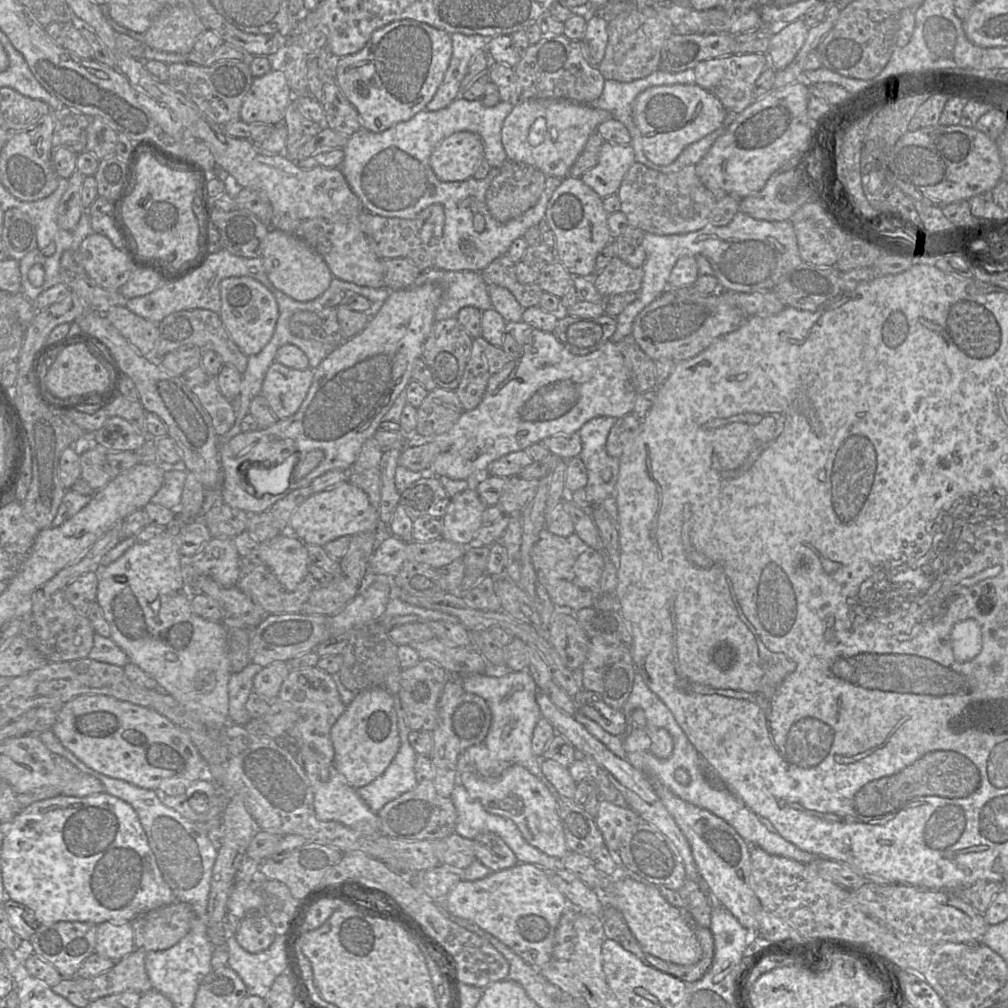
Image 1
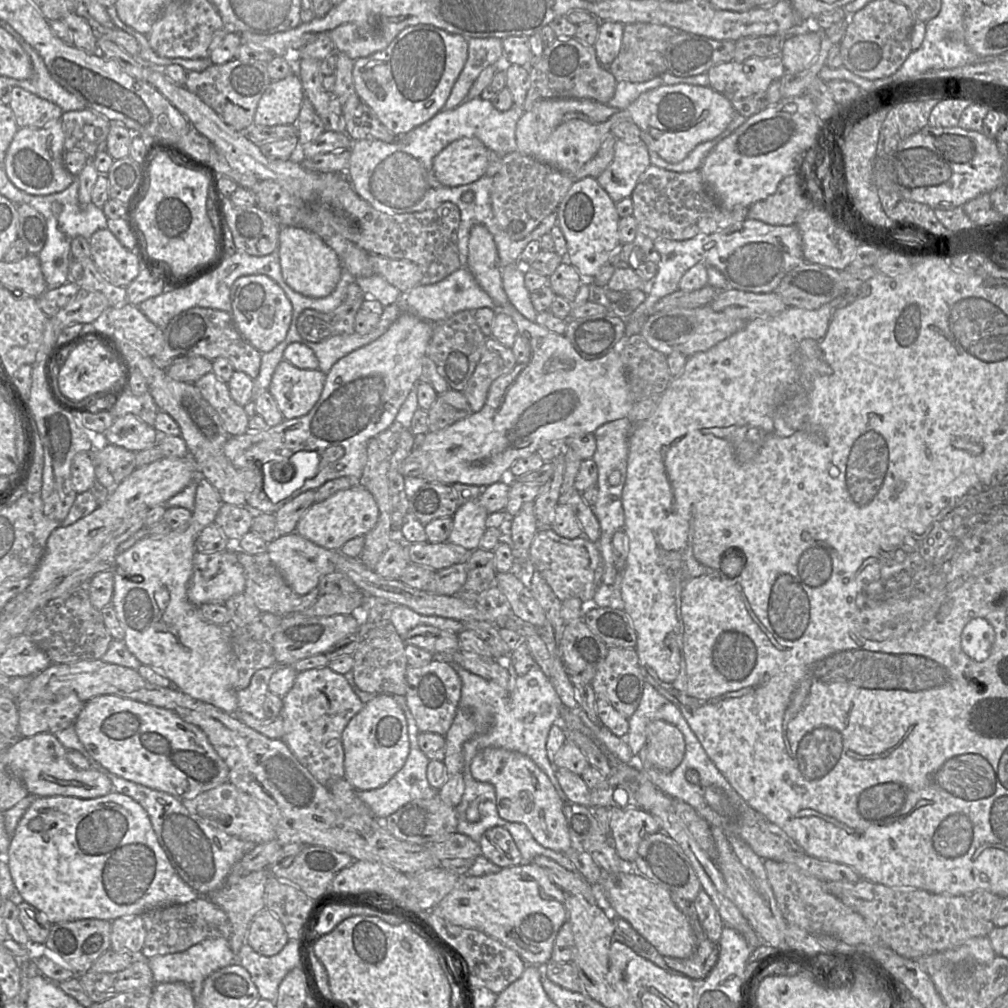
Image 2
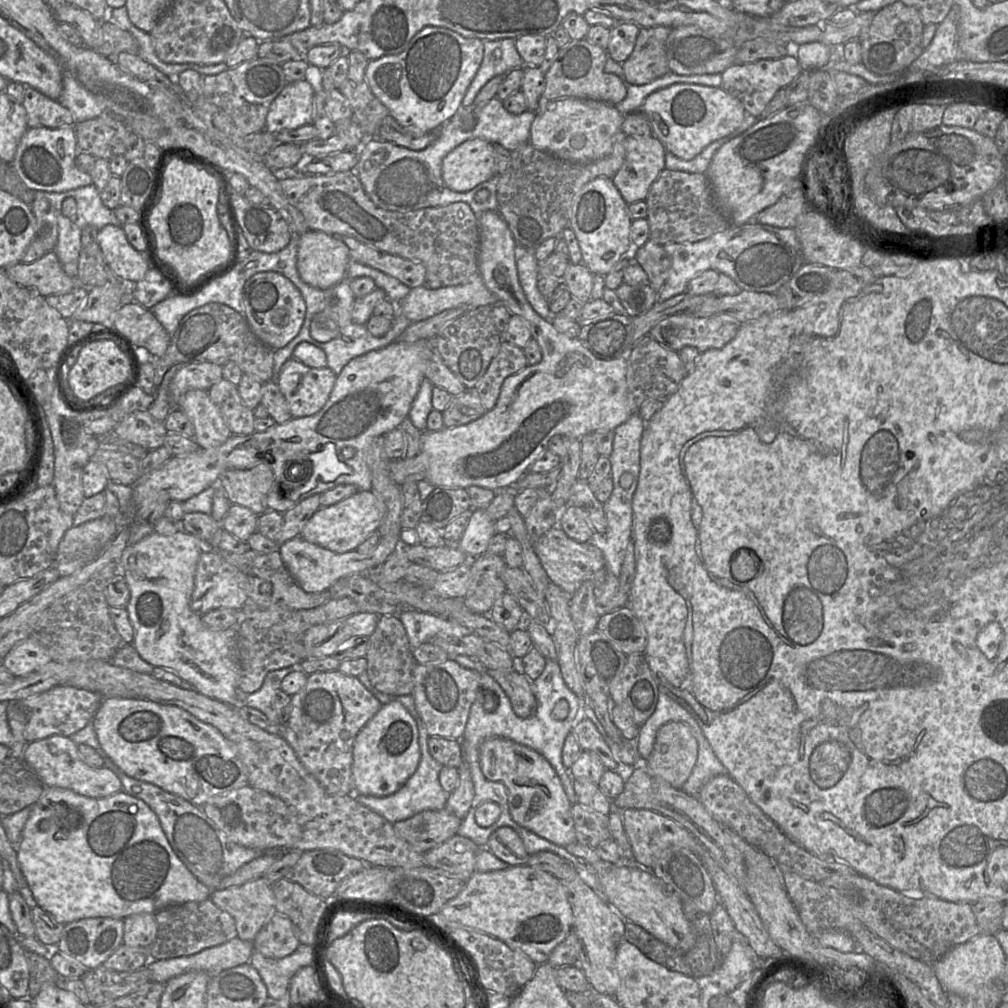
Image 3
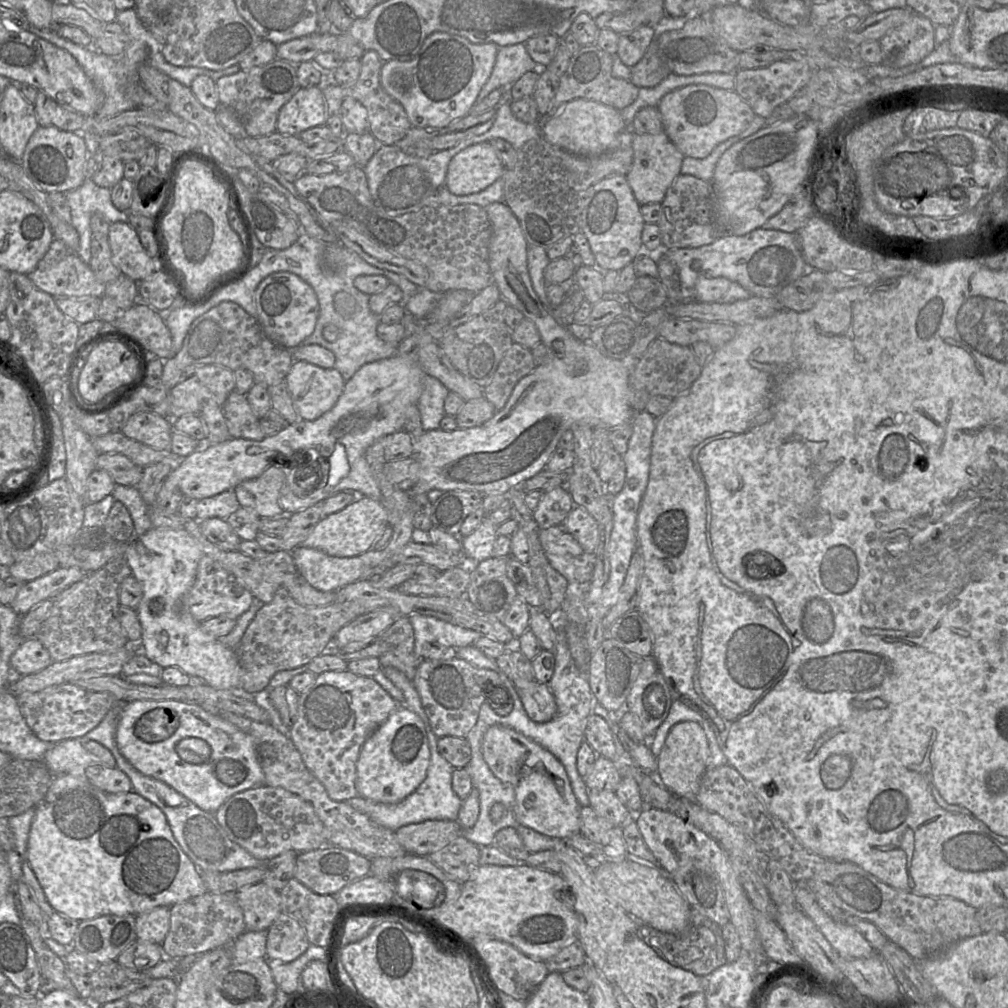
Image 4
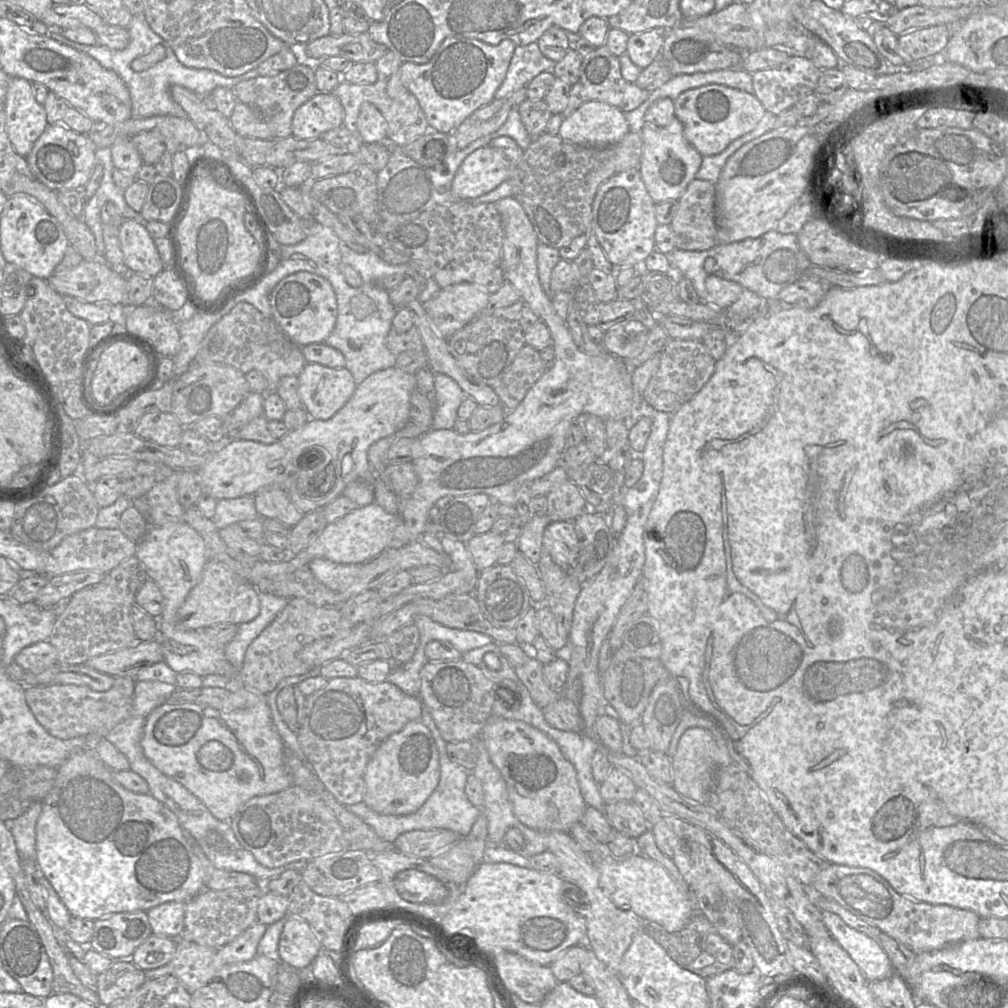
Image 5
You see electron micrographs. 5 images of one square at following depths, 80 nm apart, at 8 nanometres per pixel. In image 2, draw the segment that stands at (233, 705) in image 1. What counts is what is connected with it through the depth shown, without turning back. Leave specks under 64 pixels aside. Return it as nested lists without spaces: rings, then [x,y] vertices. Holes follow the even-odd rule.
[[[274,664],[269,668],[258,670],[249,685],[237,693],[238,710],[249,713],[258,719],[268,719],[263,711],[263,703],[269,692],[268,683],[271,676],[279,669],[293,665]]]

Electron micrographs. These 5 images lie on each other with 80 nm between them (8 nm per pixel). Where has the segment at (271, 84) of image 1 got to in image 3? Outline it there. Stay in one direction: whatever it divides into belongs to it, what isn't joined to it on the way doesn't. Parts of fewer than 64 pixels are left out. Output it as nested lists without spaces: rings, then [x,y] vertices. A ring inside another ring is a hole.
[[[309,82],[288,83],[273,100],[267,113],[265,130],[276,133],[312,124],[315,91]]]

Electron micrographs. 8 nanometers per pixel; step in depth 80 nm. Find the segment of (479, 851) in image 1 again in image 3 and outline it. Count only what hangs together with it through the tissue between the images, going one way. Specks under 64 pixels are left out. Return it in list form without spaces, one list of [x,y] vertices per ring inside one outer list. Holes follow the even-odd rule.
[[[511,827],[496,829],[490,835],[485,848],[509,866],[527,864],[529,855],[523,841]]]

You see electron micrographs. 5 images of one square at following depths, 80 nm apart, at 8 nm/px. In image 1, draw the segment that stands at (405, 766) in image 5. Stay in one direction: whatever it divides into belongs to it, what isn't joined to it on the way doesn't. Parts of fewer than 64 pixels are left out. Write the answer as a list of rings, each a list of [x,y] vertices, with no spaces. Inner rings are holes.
[[[375,688],[356,692],[330,731],[333,765],[353,788],[370,784],[390,765],[400,746],[394,695]]]

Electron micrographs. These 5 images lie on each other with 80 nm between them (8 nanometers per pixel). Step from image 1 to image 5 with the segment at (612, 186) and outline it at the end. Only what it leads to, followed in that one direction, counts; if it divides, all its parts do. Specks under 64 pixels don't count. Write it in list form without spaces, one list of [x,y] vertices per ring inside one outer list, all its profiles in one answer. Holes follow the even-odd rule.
[[[673,119],[667,127],[645,124],[639,134],[643,141],[643,151],[638,169],[649,195],[655,204],[678,201],[690,182],[696,179],[703,156],[687,142],[678,119]]]

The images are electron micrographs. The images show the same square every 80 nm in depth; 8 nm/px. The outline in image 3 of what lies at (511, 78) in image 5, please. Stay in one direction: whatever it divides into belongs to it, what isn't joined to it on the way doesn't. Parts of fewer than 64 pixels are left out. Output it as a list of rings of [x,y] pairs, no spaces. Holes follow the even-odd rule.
[[[514,39],[483,41],[483,46],[483,60],[463,98],[464,107],[472,107],[478,93],[489,80],[525,66]]]

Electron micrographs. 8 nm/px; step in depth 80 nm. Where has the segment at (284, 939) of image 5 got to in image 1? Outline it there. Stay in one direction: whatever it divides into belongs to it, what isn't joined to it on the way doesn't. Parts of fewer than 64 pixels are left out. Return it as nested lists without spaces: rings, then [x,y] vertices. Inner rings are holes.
[[[263,913],[242,918],[234,933],[237,943],[250,953],[267,950],[276,938],[276,930]]]

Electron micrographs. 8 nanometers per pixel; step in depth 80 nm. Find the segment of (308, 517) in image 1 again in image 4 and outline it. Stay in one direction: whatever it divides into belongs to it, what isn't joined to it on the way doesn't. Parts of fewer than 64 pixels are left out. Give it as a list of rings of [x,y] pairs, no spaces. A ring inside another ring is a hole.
[[[365,496],[357,498],[338,513],[326,516],[302,543],[335,557],[355,557],[369,551],[383,537],[387,526],[387,511],[377,500]]]

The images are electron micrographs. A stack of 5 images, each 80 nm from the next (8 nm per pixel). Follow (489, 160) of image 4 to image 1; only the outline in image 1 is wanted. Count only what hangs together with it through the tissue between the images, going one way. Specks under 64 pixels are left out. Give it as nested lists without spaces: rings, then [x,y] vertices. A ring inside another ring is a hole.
[[[456,132],[442,140],[430,157],[436,176],[447,182],[464,181],[473,177],[484,160],[480,137],[472,132]]]

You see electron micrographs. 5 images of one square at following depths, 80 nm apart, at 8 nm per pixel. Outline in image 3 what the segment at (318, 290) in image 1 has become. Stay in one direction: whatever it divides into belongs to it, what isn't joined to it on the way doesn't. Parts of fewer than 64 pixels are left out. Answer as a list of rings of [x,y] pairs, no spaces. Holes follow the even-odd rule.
[[[313,230],[298,236],[297,270],[314,288],[325,290],[341,282],[349,261],[348,248],[336,236]]]

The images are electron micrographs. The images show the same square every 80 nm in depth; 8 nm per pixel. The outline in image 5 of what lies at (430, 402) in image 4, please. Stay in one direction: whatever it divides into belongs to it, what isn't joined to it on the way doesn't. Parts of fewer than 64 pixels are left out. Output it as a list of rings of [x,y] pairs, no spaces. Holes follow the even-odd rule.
[[[435,373],[431,429],[452,429],[458,419],[458,409],[467,397],[455,380]]]

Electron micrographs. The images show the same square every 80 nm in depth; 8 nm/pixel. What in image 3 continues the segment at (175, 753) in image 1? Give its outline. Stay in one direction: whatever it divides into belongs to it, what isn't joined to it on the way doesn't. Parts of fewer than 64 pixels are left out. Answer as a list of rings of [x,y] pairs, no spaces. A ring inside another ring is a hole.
[[[105,697],[95,713],[91,725],[101,747],[99,752],[110,759],[127,776],[154,784],[197,807],[214,796],[248,785],[248,771],[239,758],[237,747],[226,739],[214,726],[200,721],[186,710],[168,704],[144,699]],[[164,737],[177,737],[193,746],[193,755],[188,760],[176,760],[160,751],[159,742]]]

